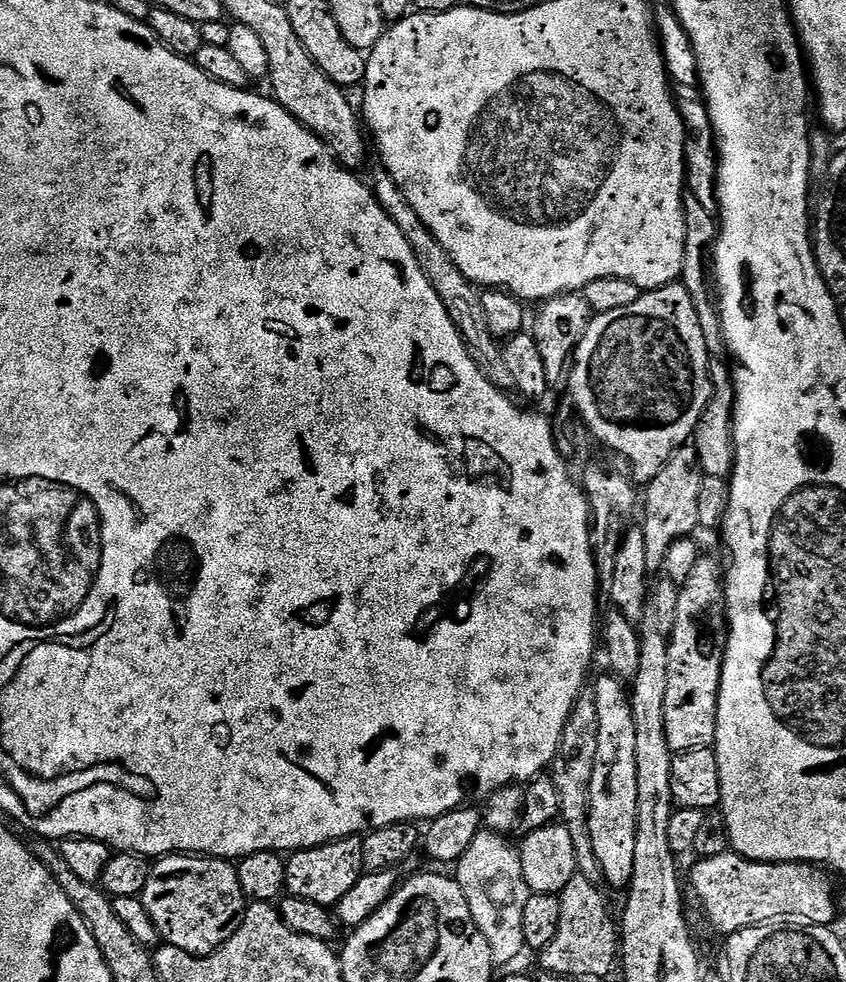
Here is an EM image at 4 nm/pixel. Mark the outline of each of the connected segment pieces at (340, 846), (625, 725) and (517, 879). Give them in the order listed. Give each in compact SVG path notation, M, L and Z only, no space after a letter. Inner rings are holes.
M348 836L344 840L332 840L317 848L301 848L287 857L286 892L288 896L308 899L310 902L334 906L354 887L354 882L365 873L362 862L363 839Z
M611 674L600 676L591 689L598 706L598 758L594 762L594 778L590 778L590 810L588 825L594 842L594 854L598 854L600 868L604 872L603 883L627 889L634 874L634 842L638 822L638 766L634 763L634 710L632 698L625 681Z
M481 830L478 838L470 842L470 850L454 865L454 879L462 886L462 894L466 894L466 906L470 906L478 930L482 930L486 942L490 942L497 965L508 964L519 958L520 951L525 951L522 910L526 910L530 895L526 874L522 874L519 847L511 848L504 840L507 839L501 833Z

